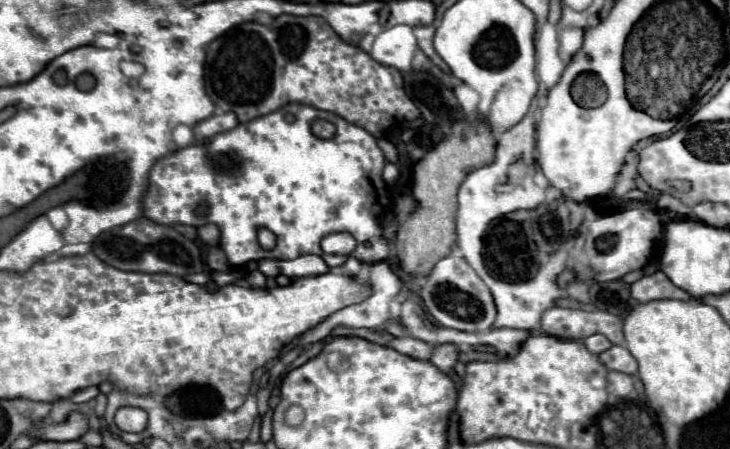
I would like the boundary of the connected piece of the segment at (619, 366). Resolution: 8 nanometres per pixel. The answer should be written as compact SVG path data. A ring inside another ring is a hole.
M612 345L608 351L600 353L600 359L612 371L622 371L622 373L628 373L628 375L634 375L638 371L636 359L622 345Z

